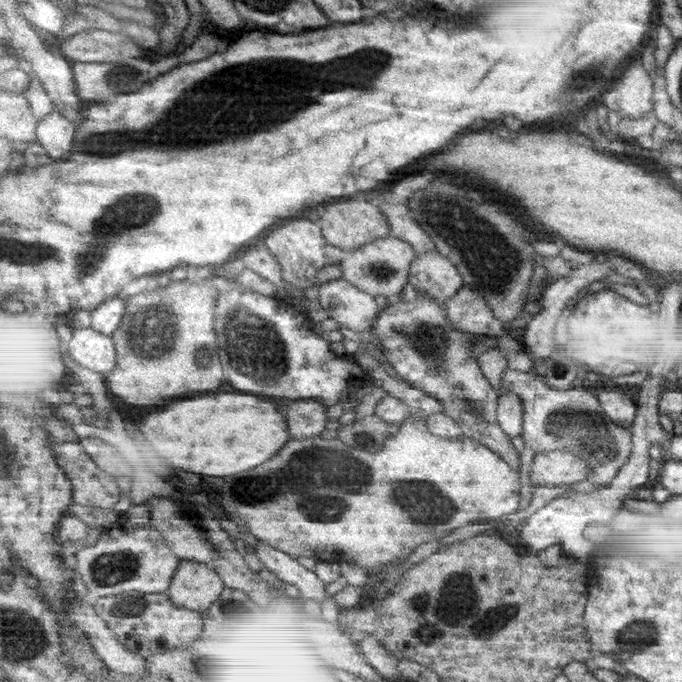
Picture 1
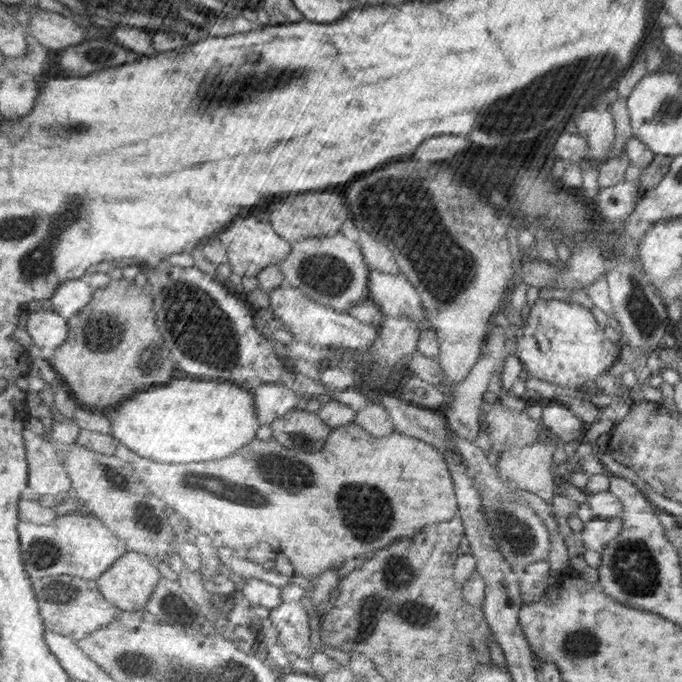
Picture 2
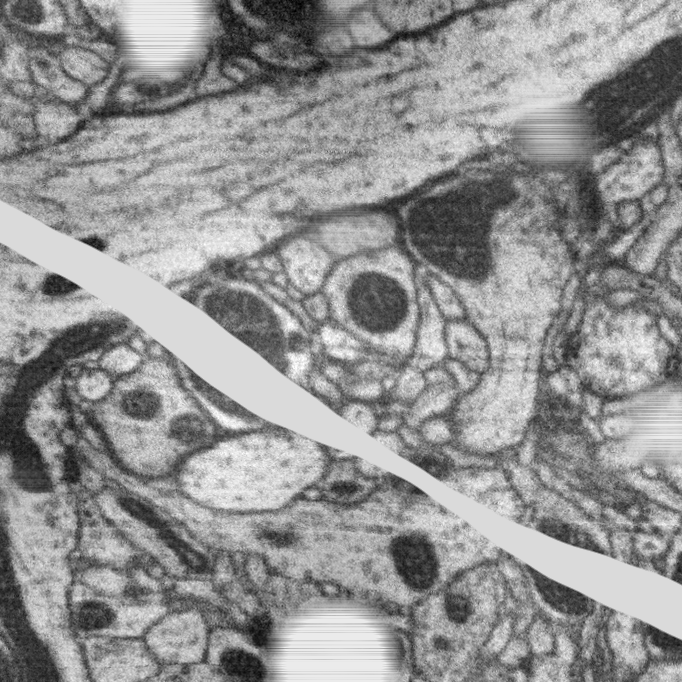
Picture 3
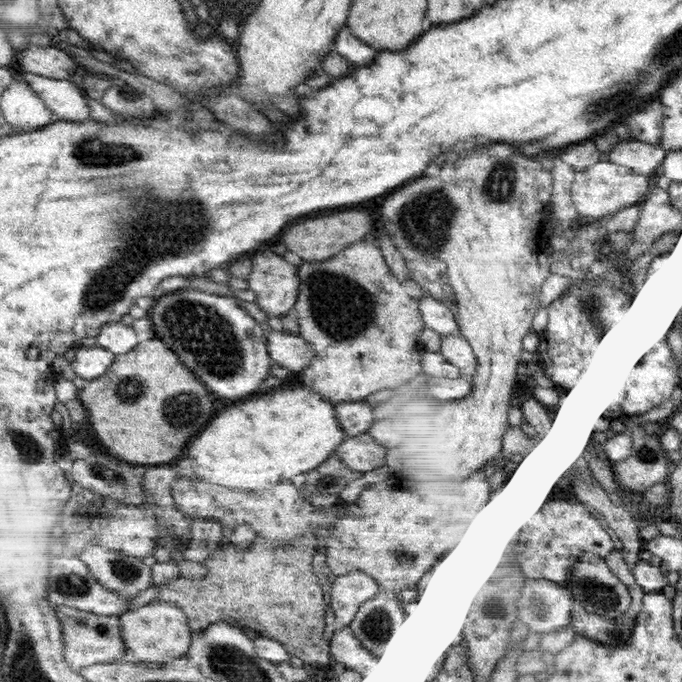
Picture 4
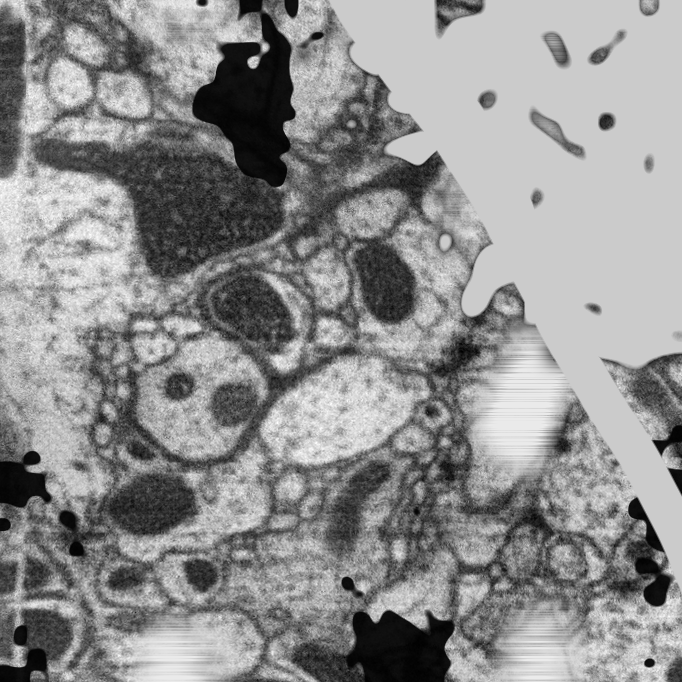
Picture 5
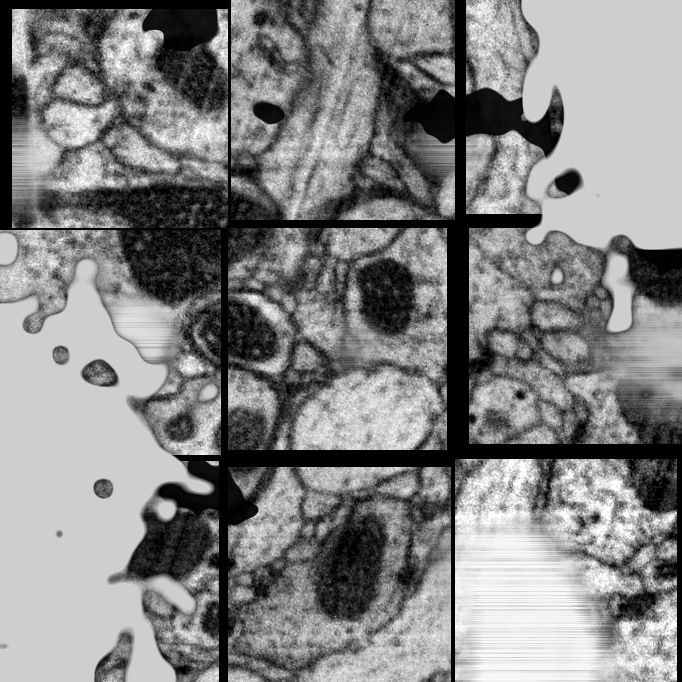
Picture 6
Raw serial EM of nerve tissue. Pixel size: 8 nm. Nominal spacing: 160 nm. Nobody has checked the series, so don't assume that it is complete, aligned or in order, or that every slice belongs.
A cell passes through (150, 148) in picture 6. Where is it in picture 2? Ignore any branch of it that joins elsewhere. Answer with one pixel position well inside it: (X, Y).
(4, 28)

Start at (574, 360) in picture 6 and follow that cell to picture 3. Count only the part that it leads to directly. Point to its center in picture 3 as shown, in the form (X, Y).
(465, 342)

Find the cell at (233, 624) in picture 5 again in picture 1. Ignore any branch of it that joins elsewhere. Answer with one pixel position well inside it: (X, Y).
(196, 586)

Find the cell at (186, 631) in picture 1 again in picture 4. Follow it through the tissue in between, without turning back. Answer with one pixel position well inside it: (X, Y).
(91, 640)

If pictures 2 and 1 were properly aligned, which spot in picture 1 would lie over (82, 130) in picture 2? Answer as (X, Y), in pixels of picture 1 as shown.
(119, 146)

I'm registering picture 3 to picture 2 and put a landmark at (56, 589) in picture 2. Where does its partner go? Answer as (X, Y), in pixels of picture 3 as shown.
(107, 648)

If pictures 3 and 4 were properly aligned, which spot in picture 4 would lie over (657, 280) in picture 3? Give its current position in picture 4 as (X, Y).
(629, 289)

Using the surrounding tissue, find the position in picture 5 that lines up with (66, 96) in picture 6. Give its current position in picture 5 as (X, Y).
(63, 46)

